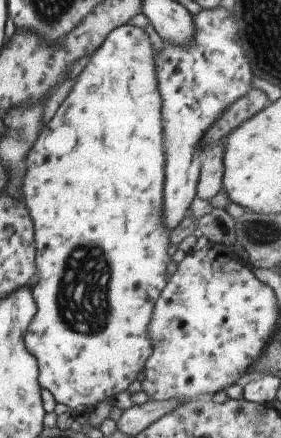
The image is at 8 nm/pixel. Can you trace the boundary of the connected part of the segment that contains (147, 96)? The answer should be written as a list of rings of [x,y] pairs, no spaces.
[[[127,24],[112,30],[75,79],[67,97],[57,108],[55,116],[44,126],[43,134],[39,133],[39,138],[33,143],[24,162],[26,171],[22,178],[22,200],[34,222],[36,269],[39,270],[39,281],[32,290],[37,312],[35,322],[31,322],[31,330],[27,330],[25,334],[25,346],[27,352],[35,354],[39,362],[39,384],[53,394],[57,403],[68,406],[75,416],[89,414],[100,402],[113,400],[119,392],[129,389],[153,350],[148,337],[148,326],[154,302],[167,284],[165,275],[171,262],[167,256],[171,233],[162,223],[166,148],[154,56],[151,40],[142,28]]]

